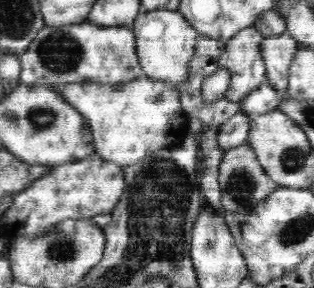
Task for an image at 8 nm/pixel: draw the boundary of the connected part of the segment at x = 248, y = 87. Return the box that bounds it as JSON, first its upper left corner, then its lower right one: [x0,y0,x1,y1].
[218,25,265,101]

